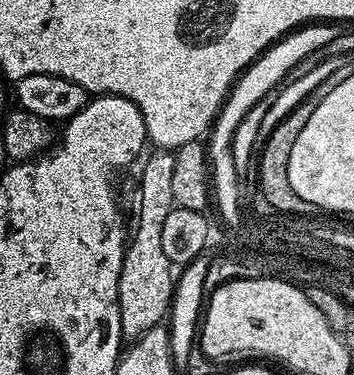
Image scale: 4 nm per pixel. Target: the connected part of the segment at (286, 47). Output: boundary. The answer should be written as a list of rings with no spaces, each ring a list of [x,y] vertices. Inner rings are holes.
[[[308,23],[303,27],[297,27],[287,35],[280,38],[279,41],[268,46],[239,77],[236,78],[233,86],[228,91],[220,112],[216,114],[216,120],[210,130],[215,135],[216,141],[207,138],[206,152],[210,162],[210,181],[214,186],[214,205],[219,214],[227,214],[228,221],[232,221],[232,217],[236,217],[235,198],[240,181],[233,181],[232,171],[234,164],[234,155],[231,153],[232,140],[234,133],[238,131],[238,125],[242,123],[242,119],[246,118],[246,113],[259,100],[262,100],[268,92],[275,90],[287,78],[287,73],[299,63],[303,57],[308,57],[312,52],[320,51],[324,45],[330,43],[334,35],[333,29],[321,29],[316,23]]]

